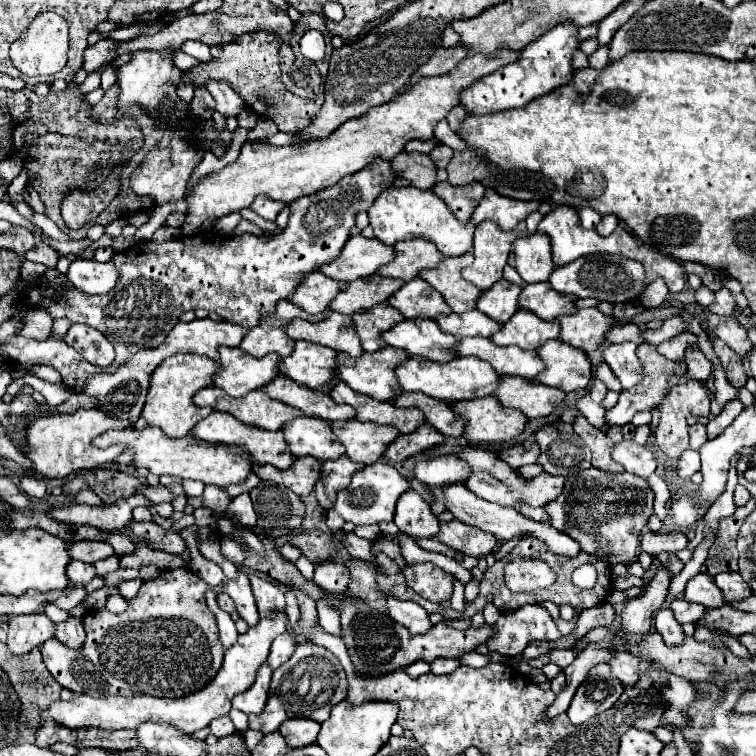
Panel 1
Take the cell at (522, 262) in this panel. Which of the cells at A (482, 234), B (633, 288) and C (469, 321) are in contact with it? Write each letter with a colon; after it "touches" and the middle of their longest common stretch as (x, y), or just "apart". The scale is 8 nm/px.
A: touches (512, 244)
B: touches (550, 273)
C: apart

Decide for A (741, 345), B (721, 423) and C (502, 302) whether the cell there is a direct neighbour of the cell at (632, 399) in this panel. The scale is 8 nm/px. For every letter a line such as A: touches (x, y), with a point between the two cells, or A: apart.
A: apart
B: apart
C: apart

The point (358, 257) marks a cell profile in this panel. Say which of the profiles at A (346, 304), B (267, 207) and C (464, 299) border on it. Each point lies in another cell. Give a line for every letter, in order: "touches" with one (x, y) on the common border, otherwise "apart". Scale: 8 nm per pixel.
A: touches (361, 278)
B: apart
C: apart

